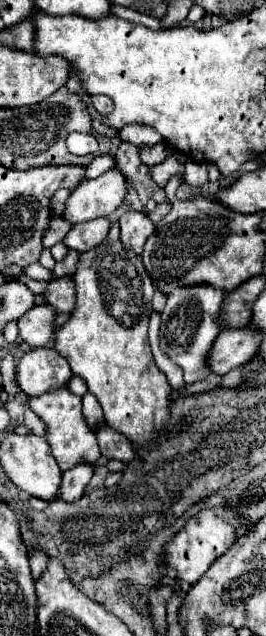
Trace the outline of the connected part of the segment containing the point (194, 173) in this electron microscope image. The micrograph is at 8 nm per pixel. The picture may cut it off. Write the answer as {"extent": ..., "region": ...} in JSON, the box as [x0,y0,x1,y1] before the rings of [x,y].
{"extent":[185,160,207,188],"region":[[[187,160],[185,164],[185,182],[191,188],[201,188],[207,182],[207,166],[201,162]]]}

